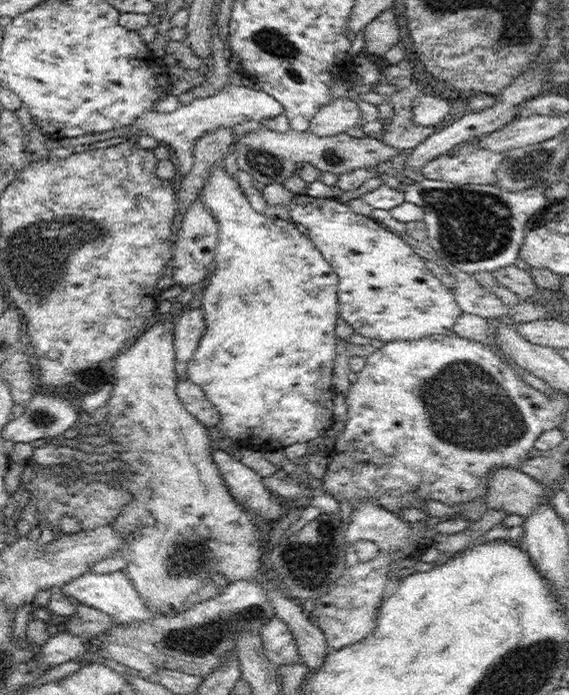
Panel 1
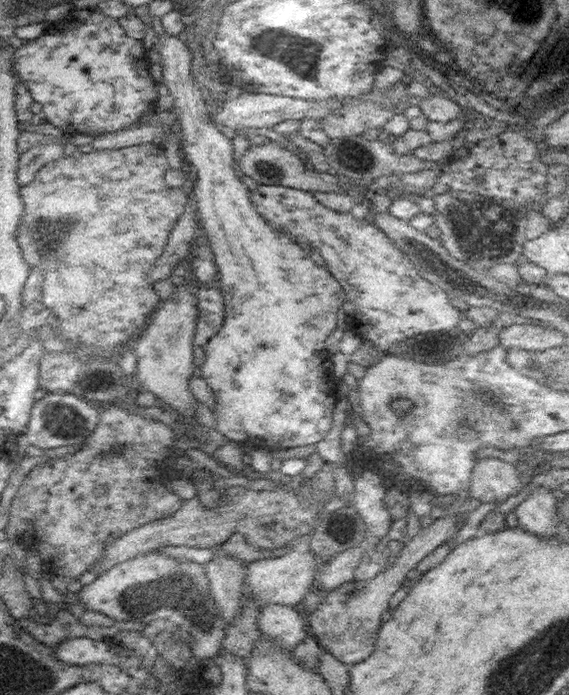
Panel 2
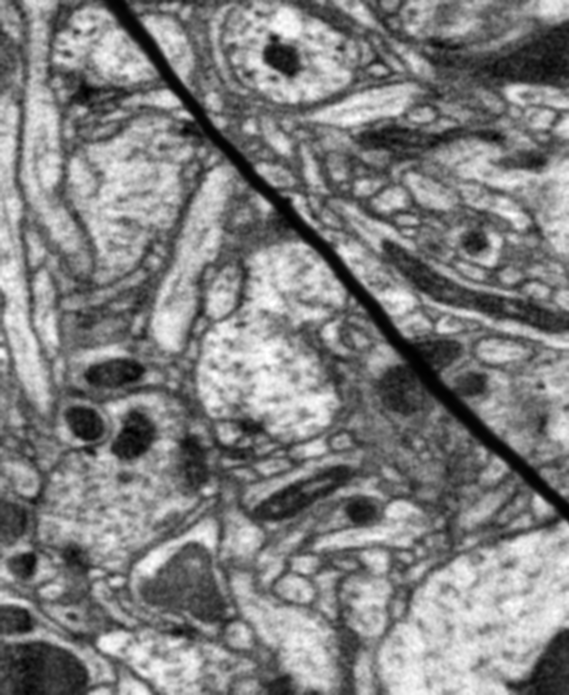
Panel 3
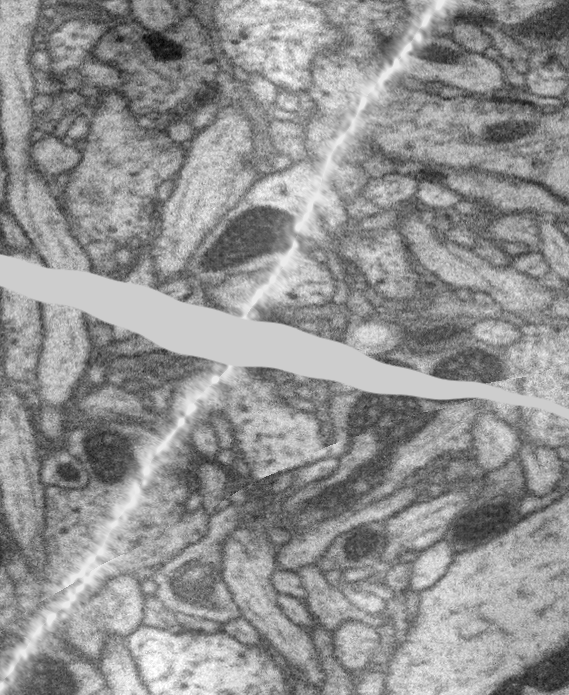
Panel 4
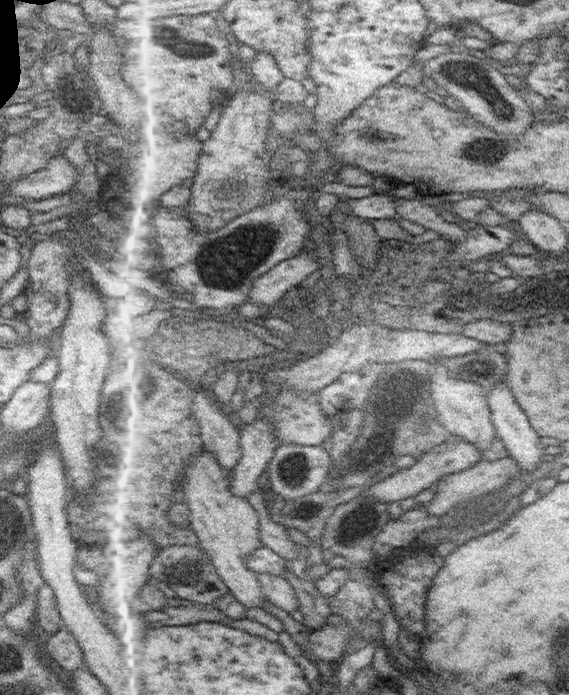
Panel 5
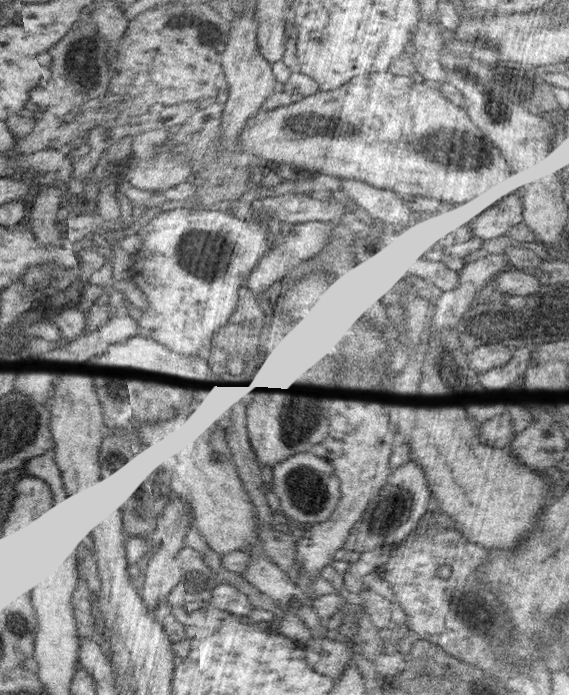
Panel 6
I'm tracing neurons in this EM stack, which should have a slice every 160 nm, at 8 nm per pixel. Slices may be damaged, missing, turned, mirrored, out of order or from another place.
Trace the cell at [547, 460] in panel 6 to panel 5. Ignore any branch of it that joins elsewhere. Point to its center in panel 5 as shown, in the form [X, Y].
[485, 477]

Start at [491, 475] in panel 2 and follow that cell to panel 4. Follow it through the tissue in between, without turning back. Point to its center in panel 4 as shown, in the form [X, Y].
[495, 442]

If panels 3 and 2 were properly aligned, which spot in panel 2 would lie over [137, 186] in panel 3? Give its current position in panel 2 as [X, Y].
[131, 202]

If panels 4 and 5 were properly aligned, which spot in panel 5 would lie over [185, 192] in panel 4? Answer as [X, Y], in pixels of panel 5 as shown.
[195, 192]

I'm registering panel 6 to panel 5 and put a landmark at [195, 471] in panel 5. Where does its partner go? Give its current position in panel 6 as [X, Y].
[198, 465]

